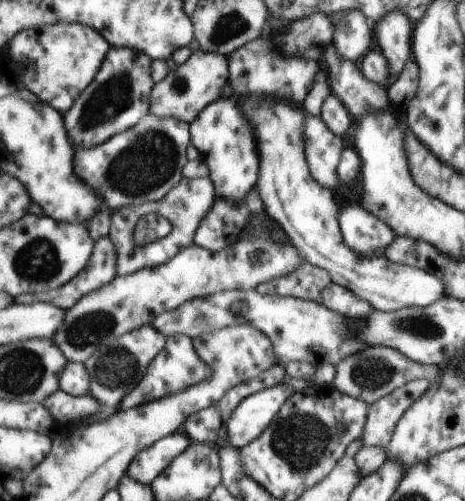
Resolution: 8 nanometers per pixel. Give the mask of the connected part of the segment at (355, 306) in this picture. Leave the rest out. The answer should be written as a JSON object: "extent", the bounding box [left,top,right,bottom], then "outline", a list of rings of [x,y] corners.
{"extent":[320,285,373,317],"outline":[[[329,285],[320,297],[320,302],[327,305],[327,309],[335,309],[347,317],[365,317],[373,311],[365,299],[359,299],[355,293],[339,285]]]}

